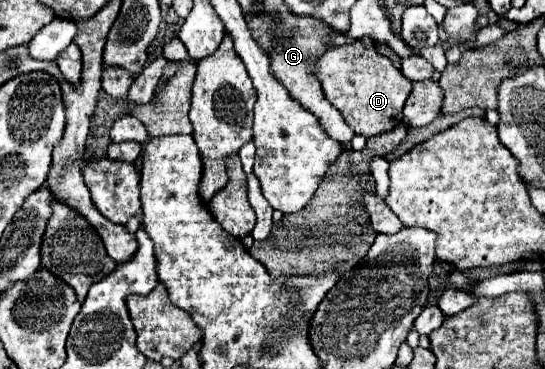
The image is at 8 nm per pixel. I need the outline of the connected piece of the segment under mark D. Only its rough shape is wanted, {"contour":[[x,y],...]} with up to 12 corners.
{"contour":[[368,36],[330,48],[316,76],[360,136],[402,122],[412,82]]}

